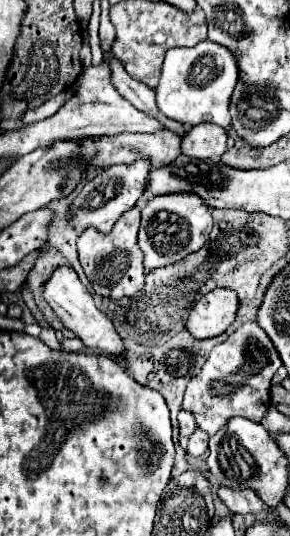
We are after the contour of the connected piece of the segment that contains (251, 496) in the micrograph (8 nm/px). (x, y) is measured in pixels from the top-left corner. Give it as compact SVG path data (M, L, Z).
M219 487L217 489L219 499L233 511L233 513L259 513L259 511L273 511L267 509L261 499L255 495L251 489L227 489Z

